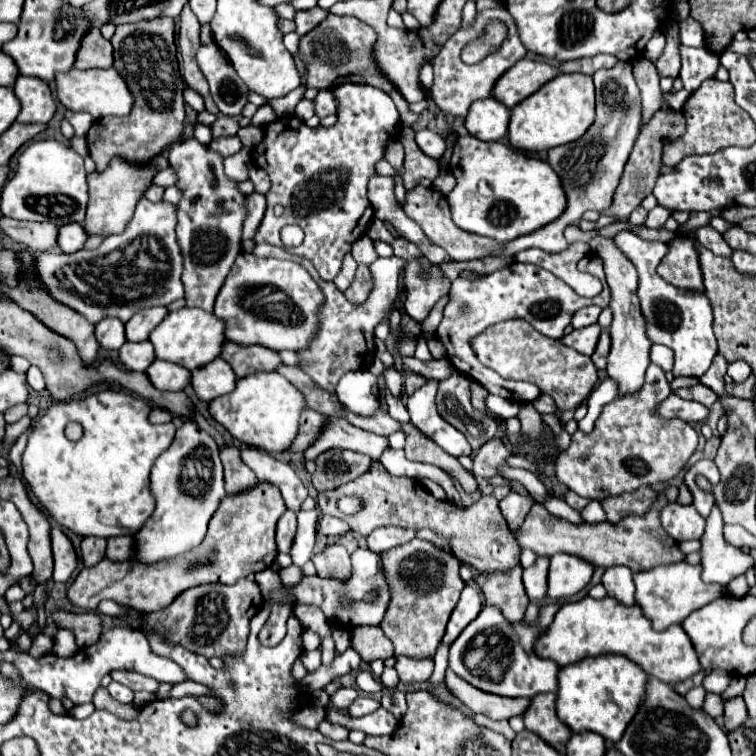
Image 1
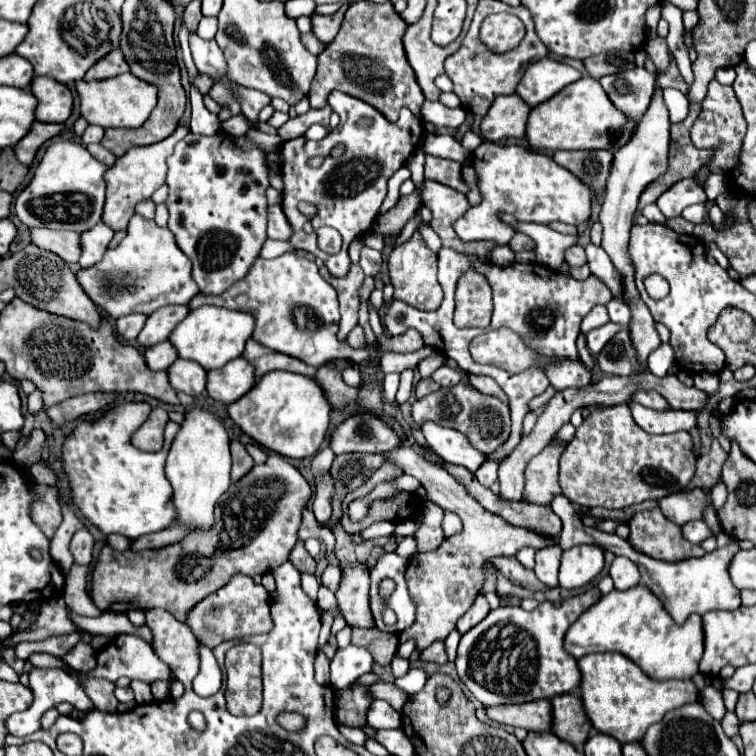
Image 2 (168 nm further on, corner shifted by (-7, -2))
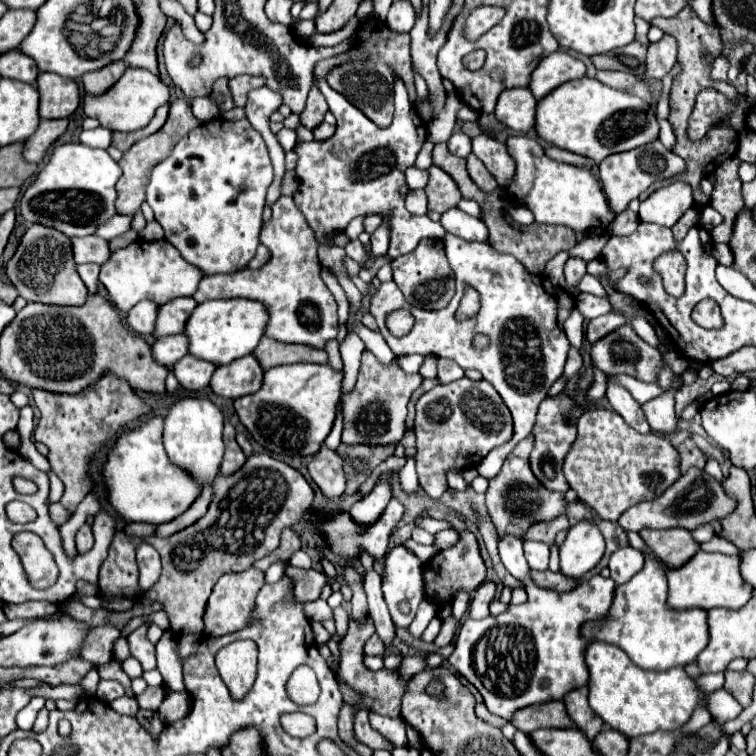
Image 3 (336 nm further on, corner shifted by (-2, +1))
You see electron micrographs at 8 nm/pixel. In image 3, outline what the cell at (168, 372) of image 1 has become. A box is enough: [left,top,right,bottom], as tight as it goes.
[172,354,216,392]

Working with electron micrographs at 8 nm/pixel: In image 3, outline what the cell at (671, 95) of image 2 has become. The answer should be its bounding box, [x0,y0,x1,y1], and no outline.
[658,118,674,150]

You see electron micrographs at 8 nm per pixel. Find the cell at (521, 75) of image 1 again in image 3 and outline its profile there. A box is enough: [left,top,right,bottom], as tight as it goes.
[528,50,586,100]

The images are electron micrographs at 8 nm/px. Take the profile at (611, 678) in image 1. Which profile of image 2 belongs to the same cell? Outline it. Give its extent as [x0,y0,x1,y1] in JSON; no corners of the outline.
[579,653,699,743]

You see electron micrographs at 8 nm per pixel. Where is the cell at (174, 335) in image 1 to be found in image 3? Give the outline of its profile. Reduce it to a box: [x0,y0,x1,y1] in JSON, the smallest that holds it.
[184,298,268,364]

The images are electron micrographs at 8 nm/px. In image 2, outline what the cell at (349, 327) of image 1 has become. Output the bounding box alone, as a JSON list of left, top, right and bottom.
[321,265,365,339]

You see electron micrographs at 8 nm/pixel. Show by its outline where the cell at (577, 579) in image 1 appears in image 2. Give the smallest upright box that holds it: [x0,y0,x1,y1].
[559,545,603,589]

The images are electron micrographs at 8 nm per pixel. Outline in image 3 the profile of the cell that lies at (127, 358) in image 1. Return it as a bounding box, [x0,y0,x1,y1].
[152,334,188,368]

